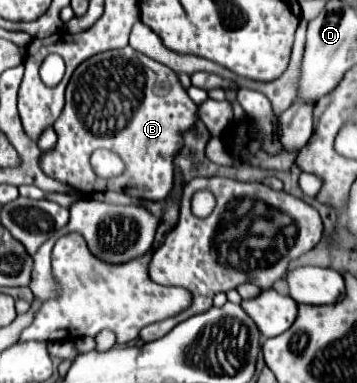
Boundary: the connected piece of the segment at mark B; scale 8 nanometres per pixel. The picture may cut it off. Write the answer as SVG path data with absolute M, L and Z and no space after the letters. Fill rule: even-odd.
M132 47L104 51L80 63L72 73L66 87L64 111L54 125L58 145L52 153L42 155L42 169L48 177L68 183L84 195L112 189L128 191L142 199L164 199L174 185L174 157L184 145L182 133L192 129L196 121L198 105L182 89L172 69ZM114 131L128 135L114 135ZM114 137L126 137L116 139L116 143L122 143L118 149L114 149ZM102 147L120 153L126 165L122 175L102 179L94 173L90 155Z

